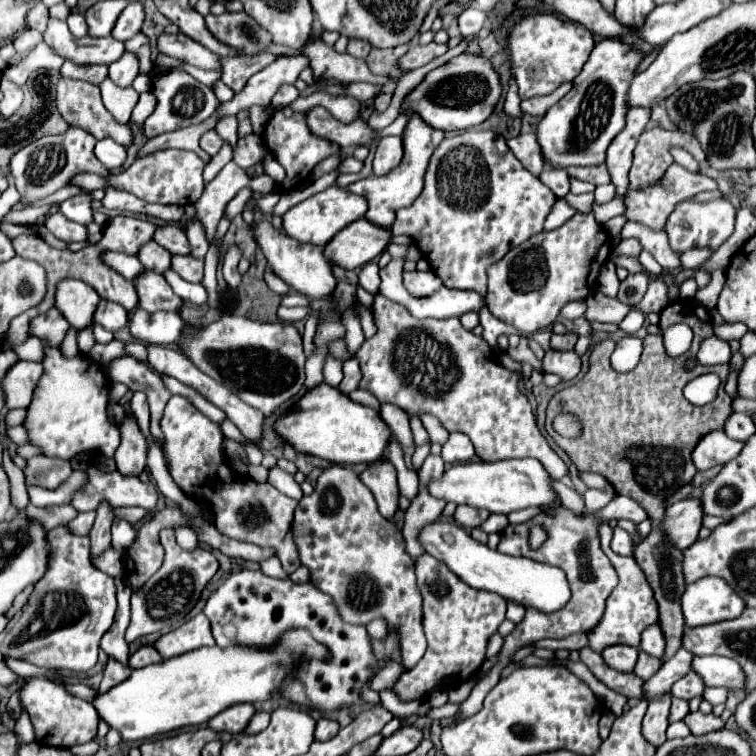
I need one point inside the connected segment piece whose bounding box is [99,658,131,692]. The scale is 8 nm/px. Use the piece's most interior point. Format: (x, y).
(114, 672)

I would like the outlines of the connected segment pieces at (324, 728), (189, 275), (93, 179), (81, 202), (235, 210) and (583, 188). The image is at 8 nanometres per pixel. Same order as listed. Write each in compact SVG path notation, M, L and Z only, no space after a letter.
M319 718L315 724L315 740L331 740L339 732L339 724L329 718Z
M173 256L171 268L187 282L201 282L203 280L203 260L197 260L193 256Z
M83 174L83 176L75 176L75 180L71 180L71 184L93 190L93 188L101 188L101 180L99 176L91 176L91 174Z
M87 194L81 196L73 196L69 200L65 200L59 206L59 214L63 214L67 220L71 222L79 222L79 224L91 224L93 222L93 210L91 210L91 198Z
M243 188L229 204L227 204L227 208L225 208L225 218L227 220L233 220L237 214L241 214L243 212L243 208L245 208L245 204L251 200L251 188Z
M570 178L570 192L579 195L583 193L593 192L595 186L588 182L583 182L575 178Z

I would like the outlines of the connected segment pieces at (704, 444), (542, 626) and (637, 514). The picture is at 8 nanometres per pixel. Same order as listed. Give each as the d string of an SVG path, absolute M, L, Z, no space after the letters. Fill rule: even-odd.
M715 430L703 436L703 440L697 444L693 452L693 462L697 470L707 470L715 464L727 464L729 460L739 456L743 446L743 442L729 438L725 430Z
M559 508L555 518L539 514L539 516L535 516L533 520L529 520L525 524L507 526L501 532L501 542L497 546L499 552L509 554L509 556L525 556L525 558L531 558L531 560L537 560L537 562L543 562L543 564L553 564L553 566L561 568L567 574L567 580L569 580L571 600L565 604L565 608L561 608L557 612L551 612L551 614L539 612L535 608L527 608L525 618L513 628L511 634L505 636L505 642L503 642L503 648L499 652L497 664L475 684L469 698L461 704L461 718L467 718L467 716L479 712L487 692L499 682L501 672L513 662L513 656L515 656L517 650L521 650L523 646L527 646L531 642L537 642L541 638L567 638L567 636L577 634L577 632L591 632L601 622L601 618L605 614L605 600L613 592L613 588L617 584L617 574L615 574L615 568L611 566L611 562L607 560L605 552L599 548L599 534L597 534L595 522L597 522L597 518L593 514L589 514L589 512L585 512L581 518L577 518L569 510ZM537 524L545 528L547 540L541 544L541 548L533 550L529 546L529 532Z
M615 496L607 506L605 510L611 510L611 520L620 520L626 518L639 524L643 520L647 520L647 512L631 498L627 496Z

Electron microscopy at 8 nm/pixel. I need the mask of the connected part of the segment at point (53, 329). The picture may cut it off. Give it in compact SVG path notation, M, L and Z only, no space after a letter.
M49 308L45 314L31 320L29 332L41 340L47 340L49 344L61 344L67 328L69 324L63 318L63 314L57 308Z

